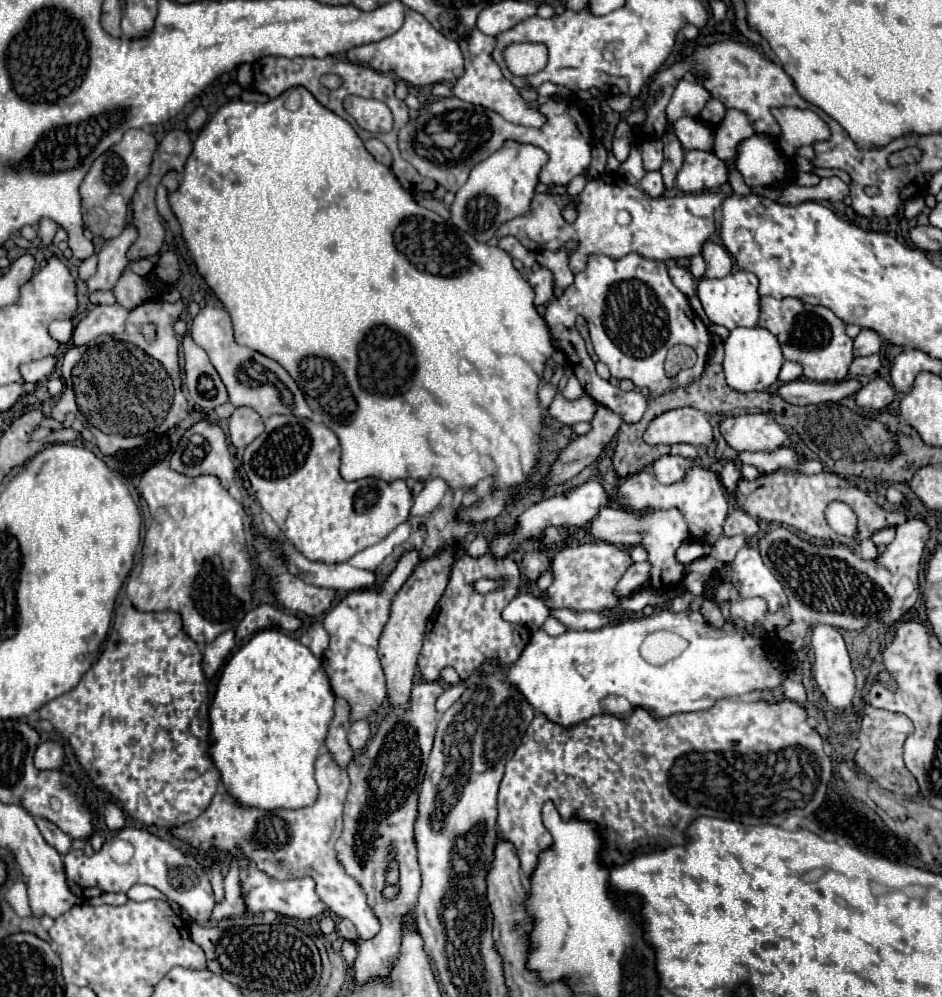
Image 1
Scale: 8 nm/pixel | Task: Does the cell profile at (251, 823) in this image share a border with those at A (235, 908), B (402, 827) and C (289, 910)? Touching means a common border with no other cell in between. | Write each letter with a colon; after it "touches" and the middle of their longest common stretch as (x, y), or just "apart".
A: touches (236, 862)
B: touches (343, 866)
C: touches (292, 878)

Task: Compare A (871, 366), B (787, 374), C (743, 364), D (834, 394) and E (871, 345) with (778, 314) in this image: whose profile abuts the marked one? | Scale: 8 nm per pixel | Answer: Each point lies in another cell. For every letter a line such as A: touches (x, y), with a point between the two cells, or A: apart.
A: touches (850, 365)
B: touches (799, 363)
C: touches (776, 338)
D: touches (824, 381)
E: touches (853, 348)

